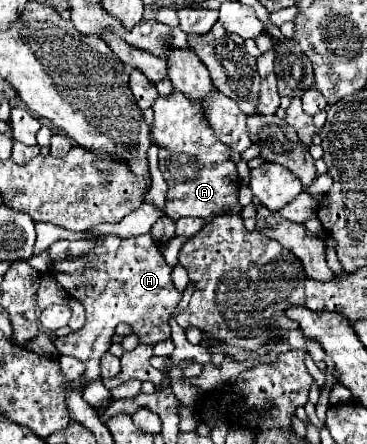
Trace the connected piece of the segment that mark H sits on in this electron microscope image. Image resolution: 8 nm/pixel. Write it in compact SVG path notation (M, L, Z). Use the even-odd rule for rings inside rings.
M151 234L135 238L119 236L95 236L101 242L89 256L79 260L53 262L51 274L69 296L77 298L85 306L85 326L79 332L55 338L53 344L61 354L75 356L85 364L83 382L77 390L83 390L89 382L101 378L99 360L111 344L115 326L124 322L132 327L140 343L157 344L171 334L169 316L181 300L181 294L171 282L171 266L161 256Z

